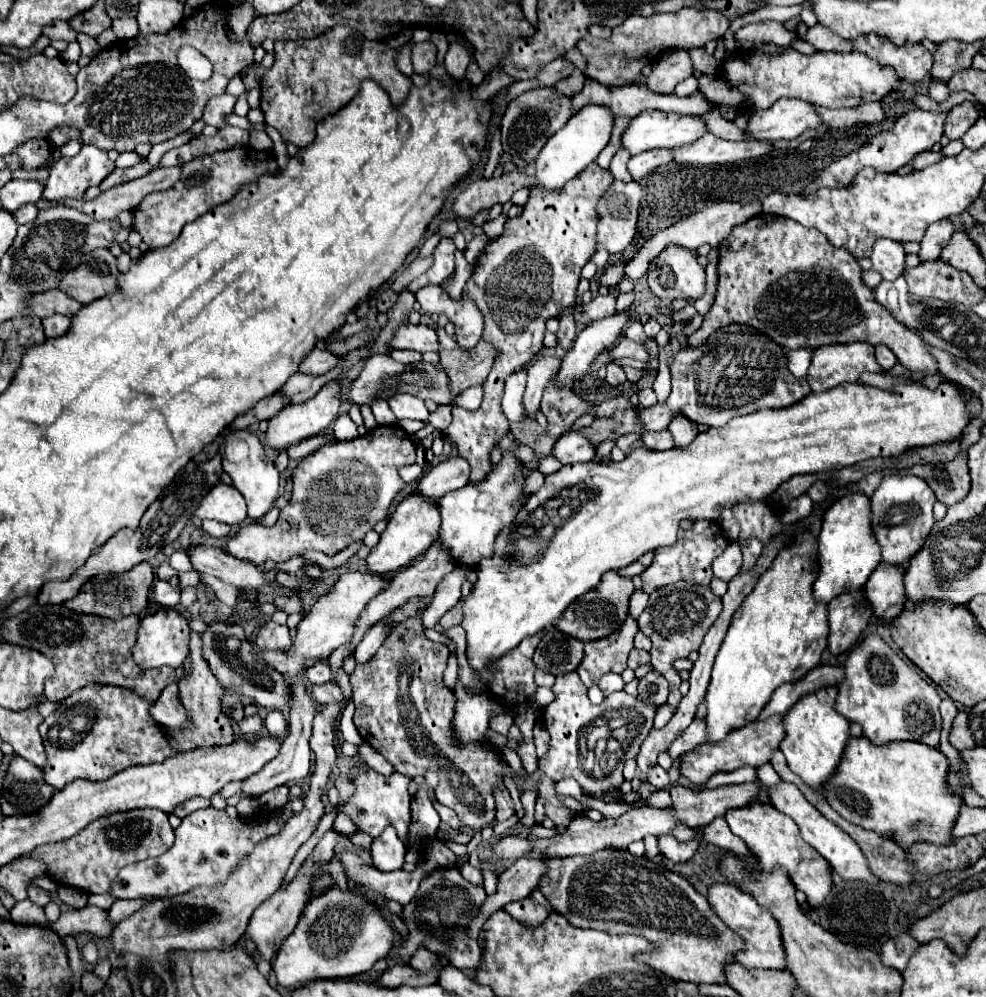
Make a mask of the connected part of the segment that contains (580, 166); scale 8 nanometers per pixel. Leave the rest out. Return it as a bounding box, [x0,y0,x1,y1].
[528,106,614,192]

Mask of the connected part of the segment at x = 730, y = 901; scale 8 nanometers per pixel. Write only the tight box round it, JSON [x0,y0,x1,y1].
[708,884,788,970]

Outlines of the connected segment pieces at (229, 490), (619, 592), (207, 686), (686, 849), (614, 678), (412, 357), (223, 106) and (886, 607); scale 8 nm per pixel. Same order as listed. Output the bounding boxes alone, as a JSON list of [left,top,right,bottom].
[[196,484,246,524],[554,572,634,642],[168,632,234,752],[658,826,704,862],[598,674,626,696],[390,350,422,364],[204,92,236,128],[864,562,906,622]]

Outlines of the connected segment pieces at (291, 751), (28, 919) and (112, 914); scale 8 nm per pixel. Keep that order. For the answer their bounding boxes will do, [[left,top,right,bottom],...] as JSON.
[[242,684,316,798],[10,900,48,924],[108,900,144,926]]

